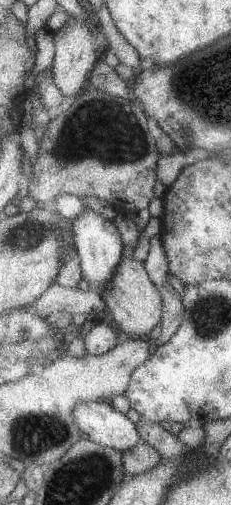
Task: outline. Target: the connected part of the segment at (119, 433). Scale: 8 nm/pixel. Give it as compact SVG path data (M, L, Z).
M110 401L84 402L84 404L80 404L75 415L83 432L88 435L90 439L98 442L98 444L126 452L127 450L132 450L144 441L142 434L140 434L138 423L134 422L130 416L126 416L124 412L113 408Z

